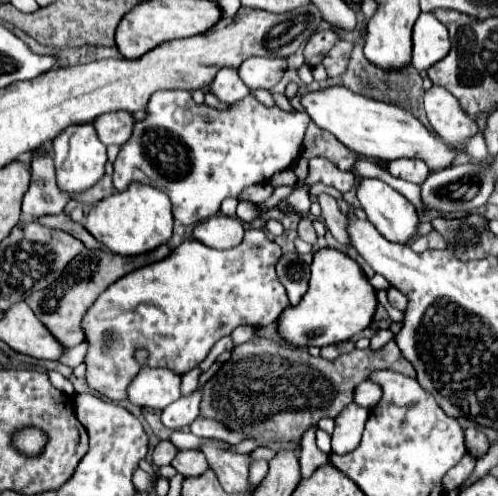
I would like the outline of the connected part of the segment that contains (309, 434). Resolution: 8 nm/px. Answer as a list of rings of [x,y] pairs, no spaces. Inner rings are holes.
[[[312,427],[312,431],[306,431],[304,439],[302,439],[302,453],[300,453],[300,475],[302,475],[302,479],[308,479],[316,469],[320,469],[322,465],[328,463],[328,455],[316,447],[314,435],[316,435],[316,427]]]

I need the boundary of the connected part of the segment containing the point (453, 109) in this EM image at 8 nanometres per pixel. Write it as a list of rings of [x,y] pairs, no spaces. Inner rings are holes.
[[[432,87],[424,95],[424,109],[434,131],[452,147],[462,147],[478,133],[476,121],[460,107],[458,99],[442,87]]]

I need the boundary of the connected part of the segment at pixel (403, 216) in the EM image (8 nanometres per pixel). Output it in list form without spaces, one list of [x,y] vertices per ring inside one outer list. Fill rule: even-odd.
[[[360,179],[358,183],[358,201],[362,205],[362,209],[366,211],[368,219],[372,221],[372,225],[380,231],[380,235],[392,243],[404,243],[410,245],[416,237],[418,237],[418,215],[414,205],[400,195],[396,189],[388,187],[386,183],[378,181],[378,179]]]

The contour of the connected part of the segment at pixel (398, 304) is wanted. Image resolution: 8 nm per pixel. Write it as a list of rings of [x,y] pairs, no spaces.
[[[390,287],[390,289],[388,289],[388,301],[390,301],[392,307],[396,307],[396,309],[400,309],[400,311],[406,311],[408,299],[406,299],[406,295],[400,293],[396,287]]]

